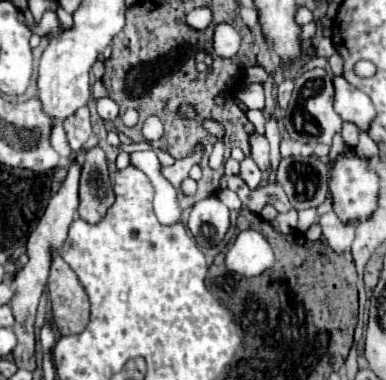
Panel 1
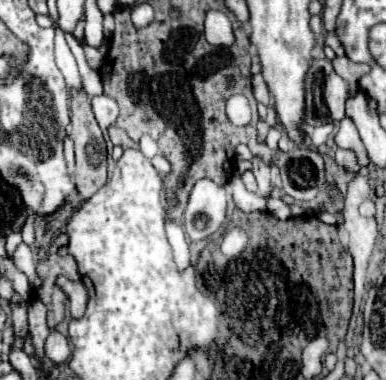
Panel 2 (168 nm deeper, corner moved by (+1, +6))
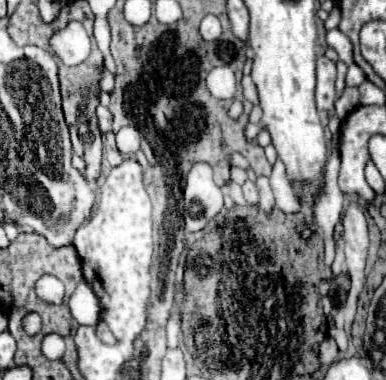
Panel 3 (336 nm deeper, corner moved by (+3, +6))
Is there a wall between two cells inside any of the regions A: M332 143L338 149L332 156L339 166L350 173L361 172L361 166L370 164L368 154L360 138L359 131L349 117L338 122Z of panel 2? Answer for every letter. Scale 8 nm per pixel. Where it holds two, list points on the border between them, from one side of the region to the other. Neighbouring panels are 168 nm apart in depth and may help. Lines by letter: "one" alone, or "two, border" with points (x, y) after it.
A: two, border (338, 149), (350, 150), (361, 165)

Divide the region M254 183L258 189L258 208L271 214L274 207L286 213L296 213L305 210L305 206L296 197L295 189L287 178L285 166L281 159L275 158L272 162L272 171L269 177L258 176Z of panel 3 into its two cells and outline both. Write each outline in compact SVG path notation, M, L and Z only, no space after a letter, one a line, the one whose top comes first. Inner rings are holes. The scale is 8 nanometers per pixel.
M275 158L272 162L272 171L269 175L269 183L276 198L277 209L286 213L296 213L305 210L305 206L296 197L295 189L287 178L285 166L281 159Z
M258 176L254 183L256 184L259 195L258 208L267 214L271 214L274 207L276 207L276 198L271 189L269 178Z

